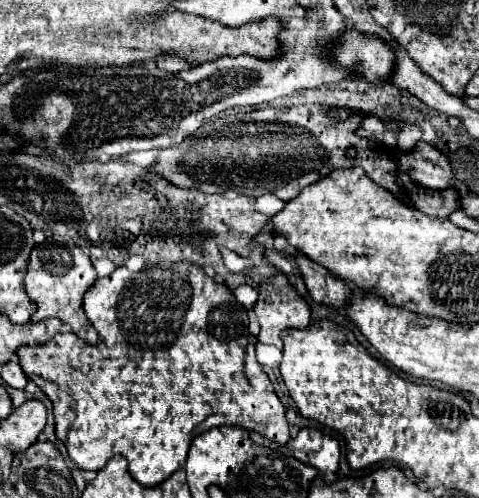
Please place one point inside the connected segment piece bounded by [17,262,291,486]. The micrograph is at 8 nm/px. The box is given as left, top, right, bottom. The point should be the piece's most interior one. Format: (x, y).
(170, 363)

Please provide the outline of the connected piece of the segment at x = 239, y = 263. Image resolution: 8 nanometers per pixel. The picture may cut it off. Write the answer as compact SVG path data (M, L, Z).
M219 248L219 250L221 250L221 254L223 254L225 266L227 266L231 272L243 272L243 270L249 270L249 268L253 266L251 260L243 258L243 256L237 256L235 252L231 252L231 250L227 250L227 248Z

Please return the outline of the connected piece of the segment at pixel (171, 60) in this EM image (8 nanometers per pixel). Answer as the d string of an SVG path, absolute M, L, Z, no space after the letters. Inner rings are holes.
M159 56L157 66L163 68L163 70L167 70L167 72L181 72L181 70L191 68L189 62L181 60L181 58L175 58L175 56Z

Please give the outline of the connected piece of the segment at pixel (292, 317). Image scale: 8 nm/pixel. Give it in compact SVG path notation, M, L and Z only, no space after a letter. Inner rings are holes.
M275 274L273 278L267 278L261 282L259 286L259 300L255 304L255 314L259 318L261 324L261 332L259 332L259 340L263 344L275 344L277 348L283 348L281 342L281 332L285 328L307 328L307 324L311 322L311 306L309 302L297 294L297 290L289 284L285 274Z

